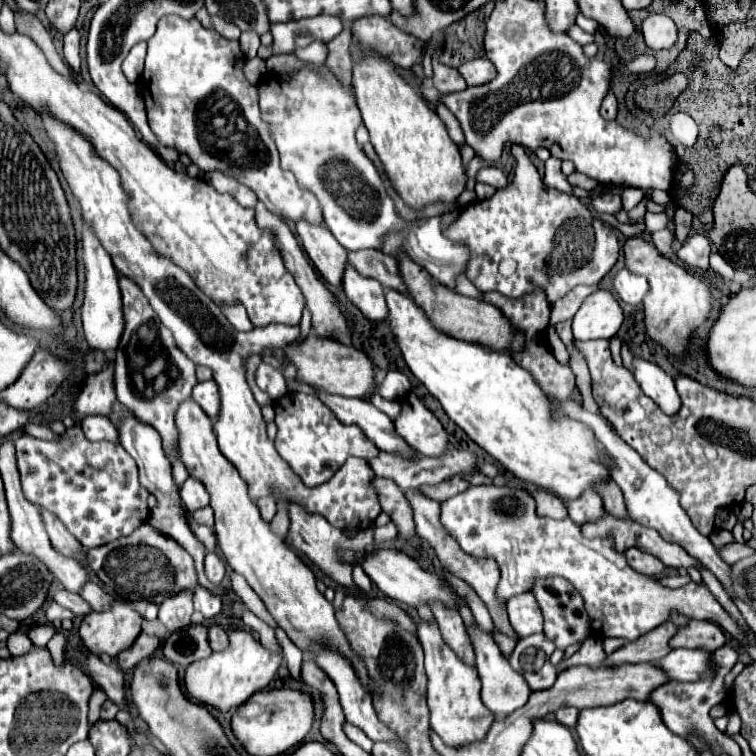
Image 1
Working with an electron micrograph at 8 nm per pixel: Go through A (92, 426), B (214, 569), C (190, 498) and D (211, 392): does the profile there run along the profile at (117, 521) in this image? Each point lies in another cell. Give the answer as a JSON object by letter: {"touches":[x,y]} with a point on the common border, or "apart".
{"A":{"touches":[95,441]},"B":"apart","C":"apart","D":"apart"}

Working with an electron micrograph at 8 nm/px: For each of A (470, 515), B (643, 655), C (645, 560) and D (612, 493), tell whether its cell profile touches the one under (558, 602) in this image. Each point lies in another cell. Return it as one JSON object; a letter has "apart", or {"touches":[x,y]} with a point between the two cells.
{"A":{"touches":[574,587]},"B":"apart","C":"apart","D":"apart"}

